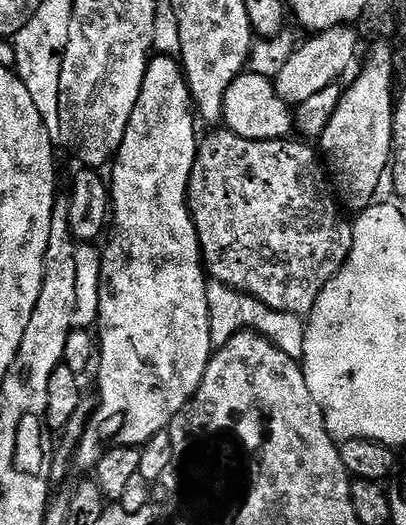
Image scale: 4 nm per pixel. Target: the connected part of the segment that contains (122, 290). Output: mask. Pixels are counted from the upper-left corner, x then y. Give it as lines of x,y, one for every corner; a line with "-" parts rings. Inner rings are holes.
156,54
149,57
146,76
142,80
142,92
138,96
138,104
134,104
130,124
126,124
126,136
122,136
120,150
110,166
110,171
112,170
112,178
110,174
110,226
111,229
116,229
116,235
109,240
108,247
103,247
100,256
100,313
98,315
100,375
96,378
97,384
100,385
100,403
98,401
95,403
94,413
88,419
84,435
80,437
80,443
76,446
75,469
95,471
96,465
102,460
104,454
117,441
115,438
119,436
120,430
128,430
127,445
135,448
143,448
153,437
165,433
173,425
174,420
181,417
182,411
198,392
198,388
206,376
208,362
212,359
214,347
210,328
210,312
208,311
209,279
206,277
206,267
202,261
196,225
192,219
192,213
188,211
188,185
198,149
196,126
198,127
198,118
194,113
192,93
188,90
184,67
175,57
167,54

